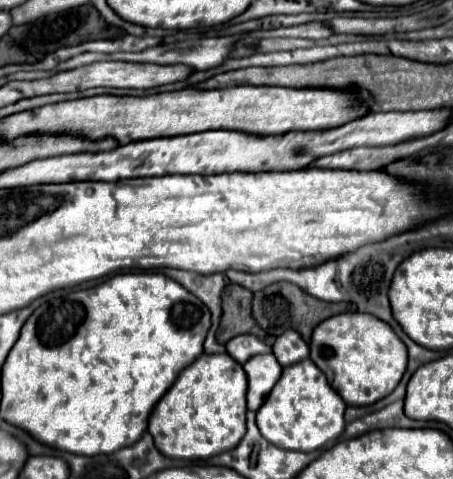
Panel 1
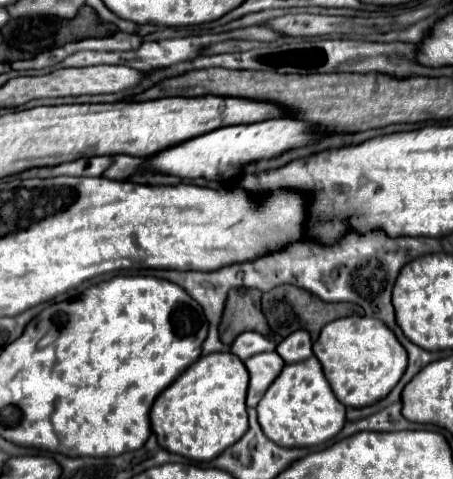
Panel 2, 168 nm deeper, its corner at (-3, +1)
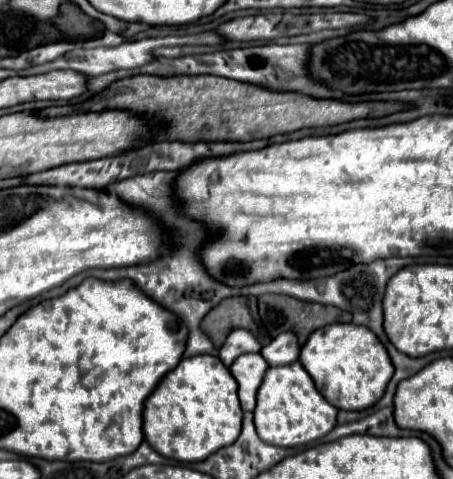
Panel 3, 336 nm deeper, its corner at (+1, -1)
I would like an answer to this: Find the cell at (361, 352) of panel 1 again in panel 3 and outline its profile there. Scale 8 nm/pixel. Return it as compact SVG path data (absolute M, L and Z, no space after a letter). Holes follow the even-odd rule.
M334 323L310 335L302 347L300 363L312 375L318 391L336 407L346 411L362 411L372 407L386 391L394 375L394 363L376 333L364 325Z

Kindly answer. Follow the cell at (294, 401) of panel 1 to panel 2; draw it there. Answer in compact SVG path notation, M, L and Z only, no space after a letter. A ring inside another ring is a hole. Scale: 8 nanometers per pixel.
M316 357L284 365L282 373L268 387L256 409L264 435L282 447L320 445L336 437L346 423L346 407L334 397Z

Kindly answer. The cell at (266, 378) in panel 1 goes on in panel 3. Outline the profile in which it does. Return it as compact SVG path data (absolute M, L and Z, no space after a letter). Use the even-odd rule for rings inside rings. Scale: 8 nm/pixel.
M246 353L240 355L232 365L230 371L238 381L238 397L244 411L254 411L256 407L256 391L268 371L268 363L260 353Z

